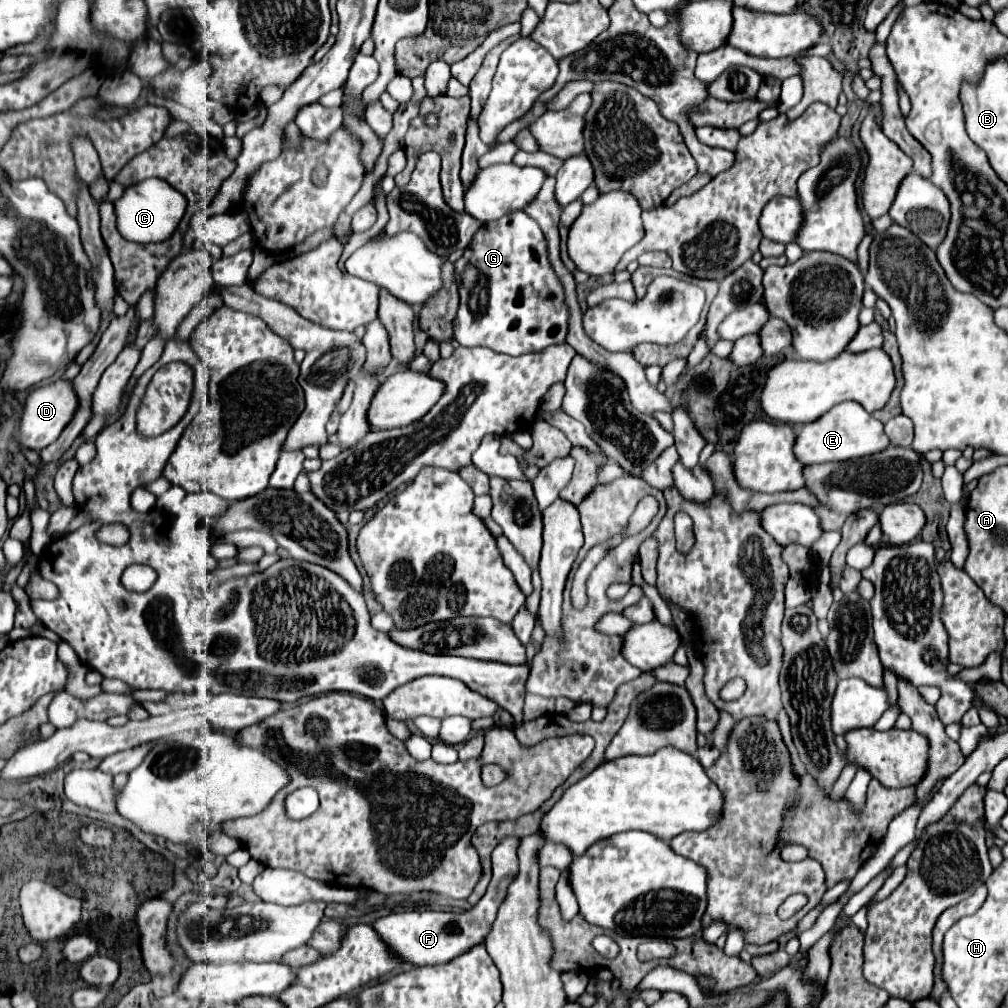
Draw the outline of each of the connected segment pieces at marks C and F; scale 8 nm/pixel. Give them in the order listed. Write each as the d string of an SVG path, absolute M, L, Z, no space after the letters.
M146 179L142 183L136 183L134 187L126 187L124 195L118 201L114 201L118 229L124 231L124 237L128 241L136 241L136 243L166 241L178 227L186 211L186 205L188 205L186 197L160 179Z
M518 837L504 839L502 845L498 845L492 851L492 881L484 893L484 897L468 911L452 913L452 911L430 911L430 910L408 910L404 912L393 912L386 917L380 917L374 923L374 929L406 959L414 965L438 965L448 963L472 947L486 941L486 935L492 931L492 923L496 919L496 911L506 895L508 883L514 881L514 875L518 873L518 857L516 857Z

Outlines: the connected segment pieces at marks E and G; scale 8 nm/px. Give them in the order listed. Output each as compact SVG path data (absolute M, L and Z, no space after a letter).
M844 401L832 407L826 415L816 419L814 423L806 423L798 431L798 443L794 447L794 453L798 455L798 461L806 465L814 463L828 463L828 461L848 461L866 457L872 453L878 453L890 445L884 425L876 421L866 409L862 409L856 401Z
M514 211L502 219L496 219L494 223L484 223L482 229L478 229L478 233L474 235L470 247L466 247L464 255L454 263L456 265L456 271L462 279L462 285L460 285L460 309L458 309L458 315L454 319L454 339L464 345L464 347L488 347L496 353L506 353L506 355L524 355L524 353L536 353L536 351L542 351L550 345L558 345L558 343L564 343L564 337L566 337L566 331L568 331L568 325L566 325L566 305L562 303L562 285L558 283L558 277L554 275L554 271L550 271L550 263L546 259L546 243L544 243L544 235L538 227L538 223L534 223L532 217L528 217L524 211Z

